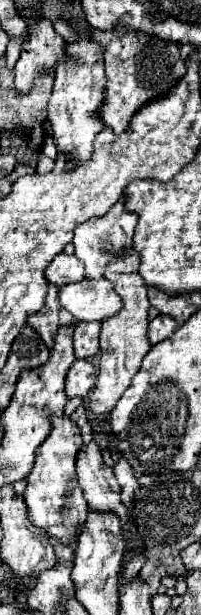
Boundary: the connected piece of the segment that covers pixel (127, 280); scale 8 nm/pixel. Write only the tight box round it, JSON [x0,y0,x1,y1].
[89,249,151,413]

